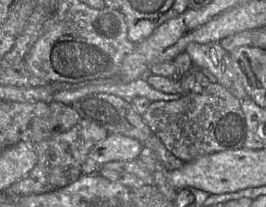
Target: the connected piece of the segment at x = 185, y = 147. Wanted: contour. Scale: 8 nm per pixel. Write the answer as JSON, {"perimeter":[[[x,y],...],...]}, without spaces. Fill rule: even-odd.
{"perimeter":[[[210,83],[201,93],[183,94],[178,100],[151,102],[142,119],[166,149],[184,163],[216,152],[241,149],[246,138],[240,100],[219,83]]]}

